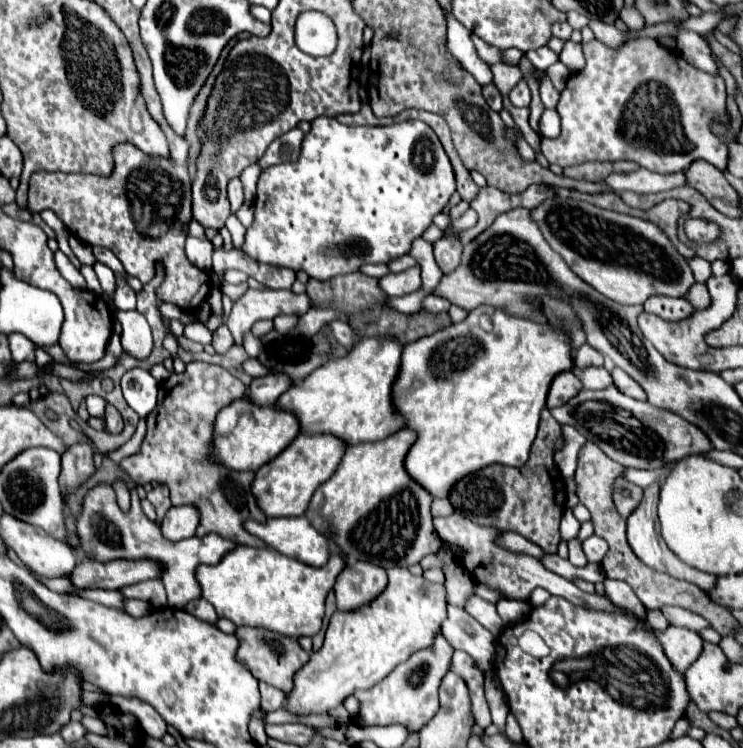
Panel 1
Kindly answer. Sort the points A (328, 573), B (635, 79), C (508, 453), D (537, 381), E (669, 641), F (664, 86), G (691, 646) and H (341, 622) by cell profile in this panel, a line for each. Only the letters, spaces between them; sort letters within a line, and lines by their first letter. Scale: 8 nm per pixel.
A
B F
C D
E G
H

